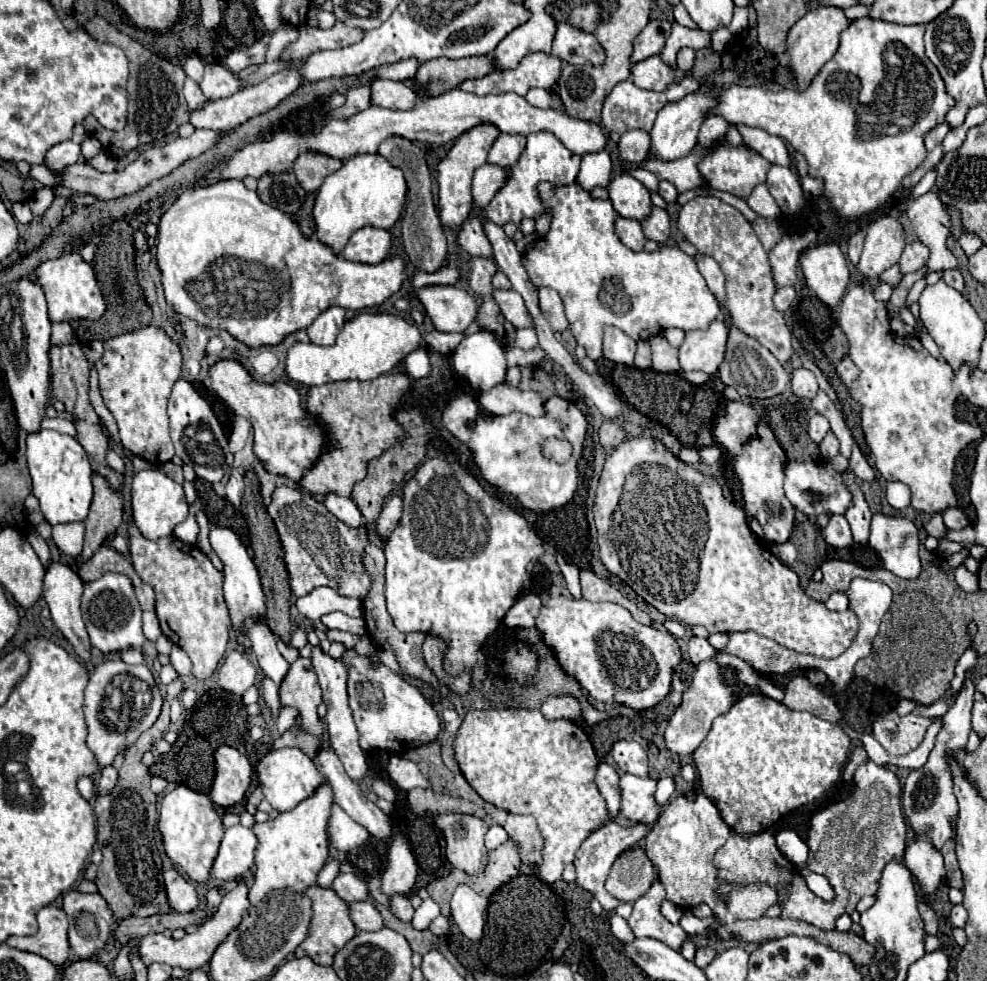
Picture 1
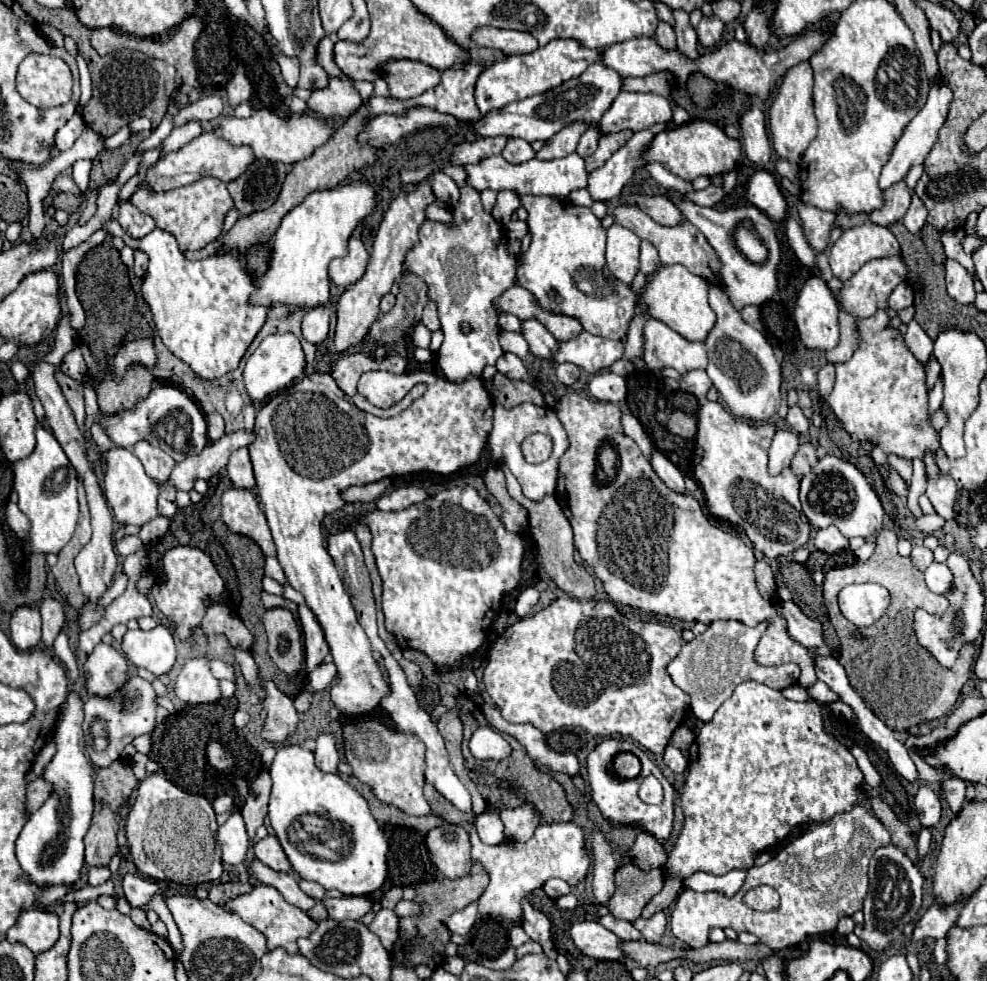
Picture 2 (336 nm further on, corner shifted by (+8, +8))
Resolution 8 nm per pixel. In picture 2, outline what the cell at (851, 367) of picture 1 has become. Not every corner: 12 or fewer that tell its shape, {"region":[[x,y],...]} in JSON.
{"region":[[825,363],[819,369],[819,393],[827,397],[833,391],[835,367]]}

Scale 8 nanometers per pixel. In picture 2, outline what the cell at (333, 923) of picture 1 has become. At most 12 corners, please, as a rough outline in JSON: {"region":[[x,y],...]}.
{"region":[[257,885],[225,905],[267,937],[297,953],[317,921],[277,889]]}

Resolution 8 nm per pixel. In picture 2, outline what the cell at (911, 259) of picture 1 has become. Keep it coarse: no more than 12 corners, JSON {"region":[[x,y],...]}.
{"region":[[901,255],[869,261],[841,289],[853,317],[871,317],[905,279]]}

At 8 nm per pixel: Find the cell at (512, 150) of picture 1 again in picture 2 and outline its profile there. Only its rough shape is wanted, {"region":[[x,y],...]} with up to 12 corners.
{"region":[[525,139],[507,141],[501,157],[507,163],[525,163],[535,151]]}

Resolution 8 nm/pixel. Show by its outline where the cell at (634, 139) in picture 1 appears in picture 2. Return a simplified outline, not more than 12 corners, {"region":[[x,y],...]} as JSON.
{"region":[[633,131],[603,135],[597,151],[585,159],[587,171],[607,161]]}

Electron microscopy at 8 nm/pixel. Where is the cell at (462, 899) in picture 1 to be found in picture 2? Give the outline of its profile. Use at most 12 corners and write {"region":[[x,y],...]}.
{"region":[[477,903],[447,919],[451,933],[467,935],[477,921]]}

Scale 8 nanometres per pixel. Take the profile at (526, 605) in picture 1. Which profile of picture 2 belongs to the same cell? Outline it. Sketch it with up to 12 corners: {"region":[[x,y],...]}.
{"region":[[535,587],[527,589],[517,599],[515,613],[529,615],[539,601]]}

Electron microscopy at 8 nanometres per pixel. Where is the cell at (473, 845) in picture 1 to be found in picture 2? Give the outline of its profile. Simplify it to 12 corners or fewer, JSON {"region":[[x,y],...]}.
{"region":[[443,823],[427,833],[435,867],[465,877],[473,865],[469,833]]}

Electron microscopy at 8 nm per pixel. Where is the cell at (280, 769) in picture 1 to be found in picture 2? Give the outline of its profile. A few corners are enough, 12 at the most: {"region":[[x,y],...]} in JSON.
{"region":[[279,747],[271,827],[301,879],[369,895],[389,839],[365,797]]}

